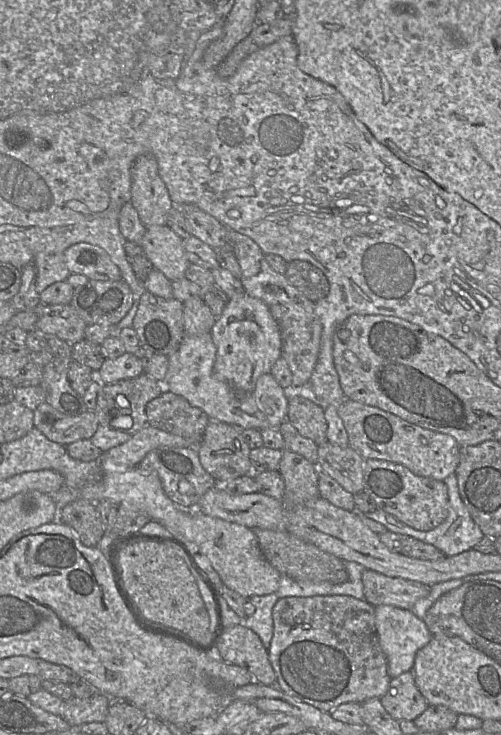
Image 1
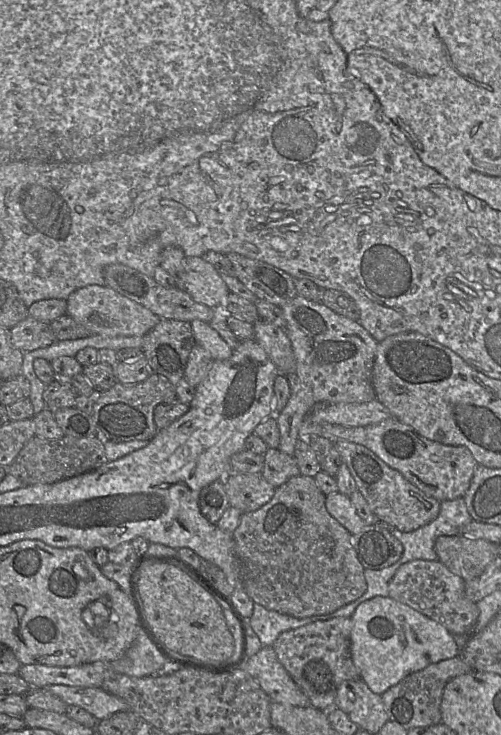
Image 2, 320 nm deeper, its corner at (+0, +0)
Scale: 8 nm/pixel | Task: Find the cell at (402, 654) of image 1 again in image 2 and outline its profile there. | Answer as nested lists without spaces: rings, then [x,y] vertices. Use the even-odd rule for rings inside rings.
[[[377,596],[361,603],[352,616],[351,656],[362,679],[372,692],[382,695],[407,676],[429,665],[459,656],[454,636],[441,623],[387,596]]]

